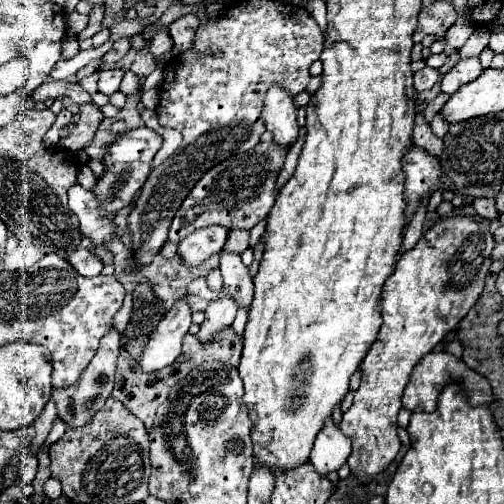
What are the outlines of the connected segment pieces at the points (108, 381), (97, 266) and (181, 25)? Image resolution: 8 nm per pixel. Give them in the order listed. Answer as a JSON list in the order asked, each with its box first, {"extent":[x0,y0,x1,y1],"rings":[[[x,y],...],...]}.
[{"extent":[53,329,121,427],"rings":[[[111,329],[103,337],[97,355],[93,357],[89,367],[81,373],[77,383],[71,385],[71,387],[53,391],[53,399],[55,399],[55,405],[57,405],[57,417],[63,423],[67,423],[67,427],[83,427],[83,425],[87,425],[87,421],[91,421],[91,417],[97,413],[97,409],[101,409],[105,399],[111,395],[113,377],[115,377],[115,365],[117,365],[117,357],[119,357],[119,337],[121,335],[115,329]]]},{"extent":[69,249,103,277],"rings":[[[77,249],[69,255],[69,263],[77,269],[77,273],[81,273],[83,277],[95,277],[101,273],[103,263],[101,259],[89,251],[89,249]]]},{"extent":[169,15,199,55],"rings":[[[193,15],[181,17],[169,25],[169,35],[173,39],[173,53],[179,55],[193,45],[193,37],[195,37],[197,27],[199,27],[199,19]]]}]

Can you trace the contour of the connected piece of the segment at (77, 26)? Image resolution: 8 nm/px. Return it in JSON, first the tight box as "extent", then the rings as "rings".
{"extent":[67,11,89,33],"rings":[[[73,11],[69,17],[67,17],[67,25],[69,25],[69,33],[79,33],[79,31],[83,31],[85,27],[87,27],[87,23],[89,23],[89,17],[87,15],[81,15],[81,13],[77,13],[77,11]]]}

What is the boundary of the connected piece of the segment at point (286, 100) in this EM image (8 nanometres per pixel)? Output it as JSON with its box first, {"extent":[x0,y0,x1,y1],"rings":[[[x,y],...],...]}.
{"extent":[263,87,299,149],"rings":[[[271,87],[265,99],[265,109],[263,109],[263,119],[267,125],[267,131],[271,131],[275,135],[275,141],[289,149],[297,135],[299,135],[299,127],[297,127],[297,107],[293,105],[293,97],[281,89],[281,87]]]}

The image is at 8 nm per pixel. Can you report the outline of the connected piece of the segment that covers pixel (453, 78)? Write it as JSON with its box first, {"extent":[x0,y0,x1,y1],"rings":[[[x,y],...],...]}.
{"extent":[441,57,483,95],"rings":[[[471,57],[471,59],[461,59],[443,79],[441,79],[441,91],[447,95],[453,95],[461,85],[475,81],[481,75],[483,67],[479,57]]]}

